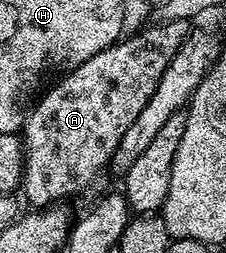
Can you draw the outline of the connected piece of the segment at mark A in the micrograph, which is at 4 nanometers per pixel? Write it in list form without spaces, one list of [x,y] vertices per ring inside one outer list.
[[[189,20],[154,22],[151,28],[146,28],[135,36],[127,35],[111,48],[105,48],[100,54],[88,58],[88,62],[65,73],[55,88],[47,87],[41,93],[40,99],[29,109],[26,123],[20,132],[24,145],[20,192],[26,195],[30,206],[35,209],[49,208],[59,202],[66,202],[69,196],[84,191],[105,170],[106,164],[108,168],[113,161],[116,146],[120,146],[120,138],[124,138],[128,126],[136,122],[140,110],[144,110],[148,98],[152,98],[168,62],[172,62],[191,31],[192,24]]]

